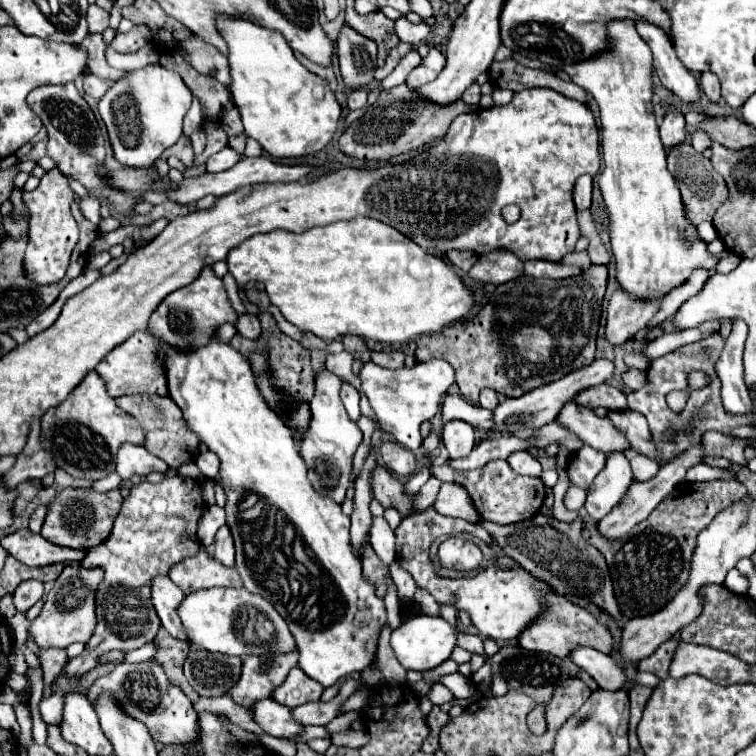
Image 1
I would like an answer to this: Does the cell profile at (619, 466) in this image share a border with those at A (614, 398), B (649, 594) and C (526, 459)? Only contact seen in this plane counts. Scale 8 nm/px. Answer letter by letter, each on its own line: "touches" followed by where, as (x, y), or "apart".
A: apart
B: touches (592, 517)
C: apart

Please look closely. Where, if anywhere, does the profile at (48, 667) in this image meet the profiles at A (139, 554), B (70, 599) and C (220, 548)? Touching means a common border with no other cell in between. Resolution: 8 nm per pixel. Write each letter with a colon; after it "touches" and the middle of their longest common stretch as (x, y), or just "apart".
A: touches (64, 666)
B: touches (53, 647)
C: apart

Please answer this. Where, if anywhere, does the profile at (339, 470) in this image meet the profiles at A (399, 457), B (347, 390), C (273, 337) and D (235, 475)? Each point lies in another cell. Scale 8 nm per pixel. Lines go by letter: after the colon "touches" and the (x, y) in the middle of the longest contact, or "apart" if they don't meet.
A: apart
B: touches (344, 406)
C: touches (314, 388)
D: touches (311, 481)

